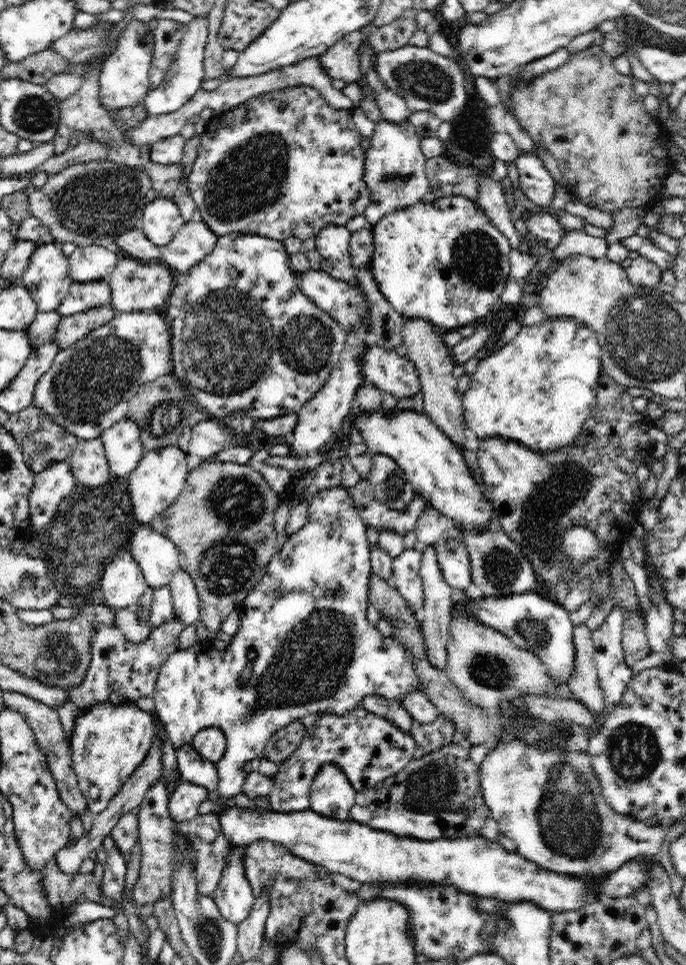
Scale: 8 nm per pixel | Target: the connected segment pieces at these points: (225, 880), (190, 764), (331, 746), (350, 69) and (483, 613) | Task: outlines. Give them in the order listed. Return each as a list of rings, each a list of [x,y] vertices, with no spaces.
[[[232,847],[230,862],[223,868],[223,876],[214,898],[219,913],[234,925],[248,918],[255,903],[252,888],[246,879],[244,862],[241,862],[245,853],[244,848]]]
[[[190,742],[177,753],[178,773],[184,783],[204,787],[209,793],[216,793],[219,786],[217,769],[213,762],[204,761],[192,747]]]
[[[363,707],[346,716],[324,714],[304,729],[300,746],[278,765],[278,772],[268,778],[254,770],[247,774],[243,793],[256,804],[266,798],[268,807],[278,812],[300,812],[309,809],[309,791],[316,774],[332,765],[344,774],[357,794],[380,785],[386,778],[400,773],[414,759],[417,746],[413,735],[404,733],[387,723],[382,717]]]
[[[354,31],[322,51],[317,56],[322,73],[327,74],[330,80],[354,83],[360,76],[357,48],[361,39],[360,32]]]
[[[524,591],[507,595],[483,595],[479,598],[469,598],[464,601],[453,600],[451,614],[461,614],[471,618],[482,626],[493,628],[506,638],[513,640],[516,646],[530,650],[540,655],[548,667],[548,673],[558,681],[568,680],[574,662],[574,647],[572,642],[573,624],[569,612],[543,597],[540,592]]]

